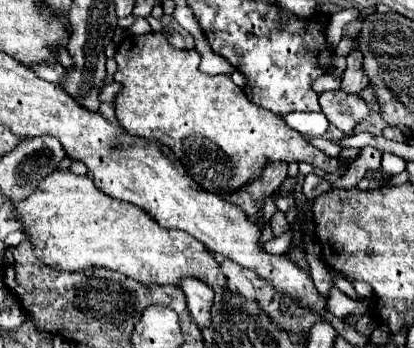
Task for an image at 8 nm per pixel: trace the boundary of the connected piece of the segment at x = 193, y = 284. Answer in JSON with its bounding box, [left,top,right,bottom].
[180,277,214,327]

